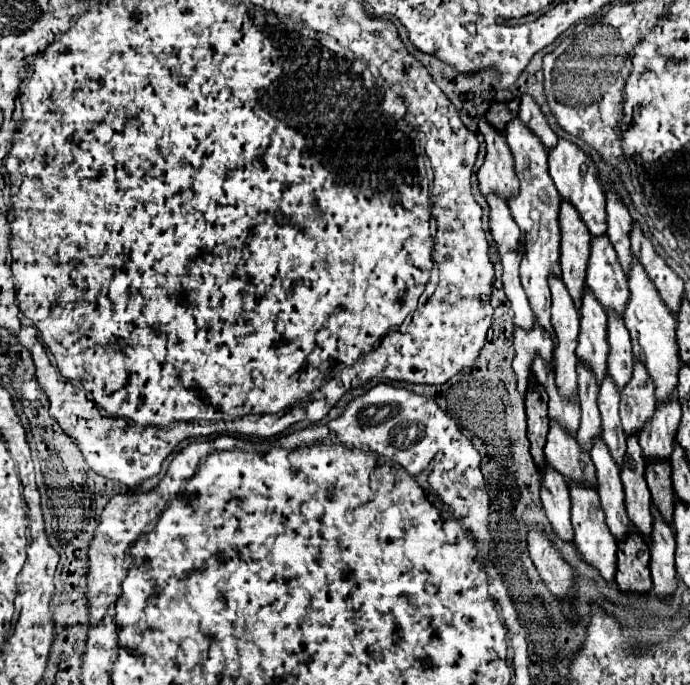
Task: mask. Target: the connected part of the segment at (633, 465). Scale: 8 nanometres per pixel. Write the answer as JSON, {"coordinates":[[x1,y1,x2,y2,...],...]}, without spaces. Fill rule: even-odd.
{"coordinates":[[638,435,628,437,628,451,620,471,626,493,626,511,634,527,648,539,652,525,652,497,644,479,644,457,638,445]]}

